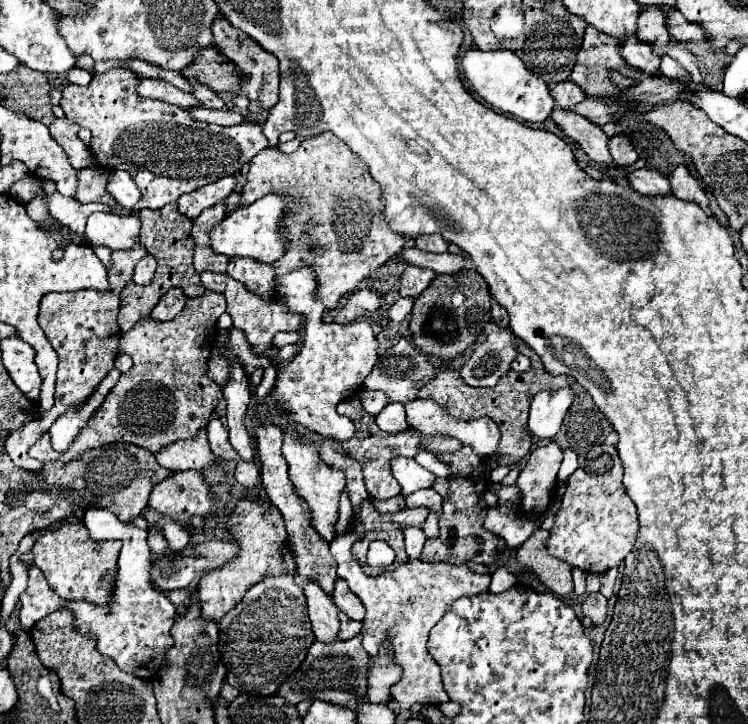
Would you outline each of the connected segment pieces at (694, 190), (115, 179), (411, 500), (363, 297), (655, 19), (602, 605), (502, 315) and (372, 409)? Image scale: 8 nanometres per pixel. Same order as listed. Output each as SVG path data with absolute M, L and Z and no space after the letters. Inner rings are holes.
M686 166L674 168L674 170L668 174L668 180L670 180L672 194L674 194L676 198L696 202L696 204L700 204L704 210L708 210L708 196L706 196L706 192L702 190L702 186L698 184L698 180L688 172Z
M114 170L108 176L106 190L116 200L116 204L120 204L126 210L132 210L134 204L140 200L140 192L138 192L132 176L128 172L124 172L124 170Z
M418 490L418 492L414 492L414 494L410 494L410 496L406 496L404 498L406 500L406 506L408 508L418 508L418 506L426 506L426 508L432 508L432 510L436 510L436 514L440 516L442 514L442 506L440 506L440 496L438 496L438 492L434 492L434 490Z
M370 288L356 290L354 294L350 294L348 302L346 302L346 304L342 306L342 310L336 314L334 322L338 322L338 324L348 324L348 322L352 322L356 316L360 316L360 314L364 314L364 312L374 312L374 310L382 308L384 304L386 304L386 300L384 300L378 292L374 292L374 290L370 290Z
M658 6L642 8L638 16L638 42L650 44L656 54L662 52L670 40L670 34L664 24L664 16L666 16L666 10Z
M600 592L588 594L588 598L582 604L582 614L592 620L592 624L602 624L606 620L606 606L608 598L604 598Z
M492 304L492 320L502 326L502 328L508 328L508 312L500 306L500 304Z
M362 389L357 396L361 399L364 410L373 416L377 416L387 405L387 395L381 391L366 391Z

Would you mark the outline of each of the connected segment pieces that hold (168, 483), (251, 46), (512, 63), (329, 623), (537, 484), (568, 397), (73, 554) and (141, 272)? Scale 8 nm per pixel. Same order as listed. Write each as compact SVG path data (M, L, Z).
M186 470L170 474L156 484L150 494L148 508L158 510L170 520L178 520L184 526L192 522L192 516L210 516L218 512L216 502L210 496L210 488L204 484L200 472Z
M218 16L212 24L212 46L226 56L234 68L238 70L238 78L240 78L240 90L238 94L244 94L250 104L248 110L258 112L258 110L270 110L276 102L278 102L278 80L280 80L280 72L278 72L278 60L274 58L274 54L266 52L260 44L256 44L250 36L246 36L242 30L234 28L230 22L222 20L222 16Z
M468 50L462 58L462 68L466 80L472 84L474 92L486 100L492 108L518 116L524 122L540 124L550 118L554 110L554 98L550 96L550 88L542 78L536 78L532 72L526 70L524 62L510 50L496 50L496 52L482 52L482 50Z
M306 582L304 594L308 598L308 612L316 640L334 642L338 638L338 608L316 582Z
M556 442L538 446L528 454L526 466L518 476L516 486L522 492L522 512L542 514L556 490L556 474L562 462L562 450Z
M570 386L552 390L552 392L538 392L530 404L530 418L528 428L536 438L554 438L562 426L566 412L570 410L574 394Z
M82 520L62 522L54 530L46 530L34 544L36 566L44 572L50 588L66 600L90 600L106 606L116 578L116 558L120 554L120 540L94 540Z
M144 256L134 268L134 282L136 284L150 284L150 280L154 276L154 270L156 270L154 256Z

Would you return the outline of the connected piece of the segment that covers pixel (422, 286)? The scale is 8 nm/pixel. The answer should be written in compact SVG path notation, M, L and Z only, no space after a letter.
M408 266L400 278L400 296L416 300L428 288L428 284L434 280L434 276L436 276L436 272L430 272L426 268Z

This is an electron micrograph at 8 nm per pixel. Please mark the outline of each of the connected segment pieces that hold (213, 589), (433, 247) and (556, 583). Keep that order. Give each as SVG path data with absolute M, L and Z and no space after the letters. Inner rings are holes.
M254 494L244 496L226 522L232 540L238 544L238 556L230 560L230 564L222 564L222 568L210 570L202 576L198 584L198 598L202 604L202 616L206 620L220 620L236 602L244 596L244 592L256 584L258 580L270 574L294 574L296 564L288 546L288 534L282 522L282 516L276 508L262 508L262 500Z
M418 234L414 236L414 246L426 252L446 252L448 242L440 234Z
M538 528L516 552L516 560L534 572L540 582L556 596L568 596L572 592L572 568L570 564L554 558L546 550L548 532Z

